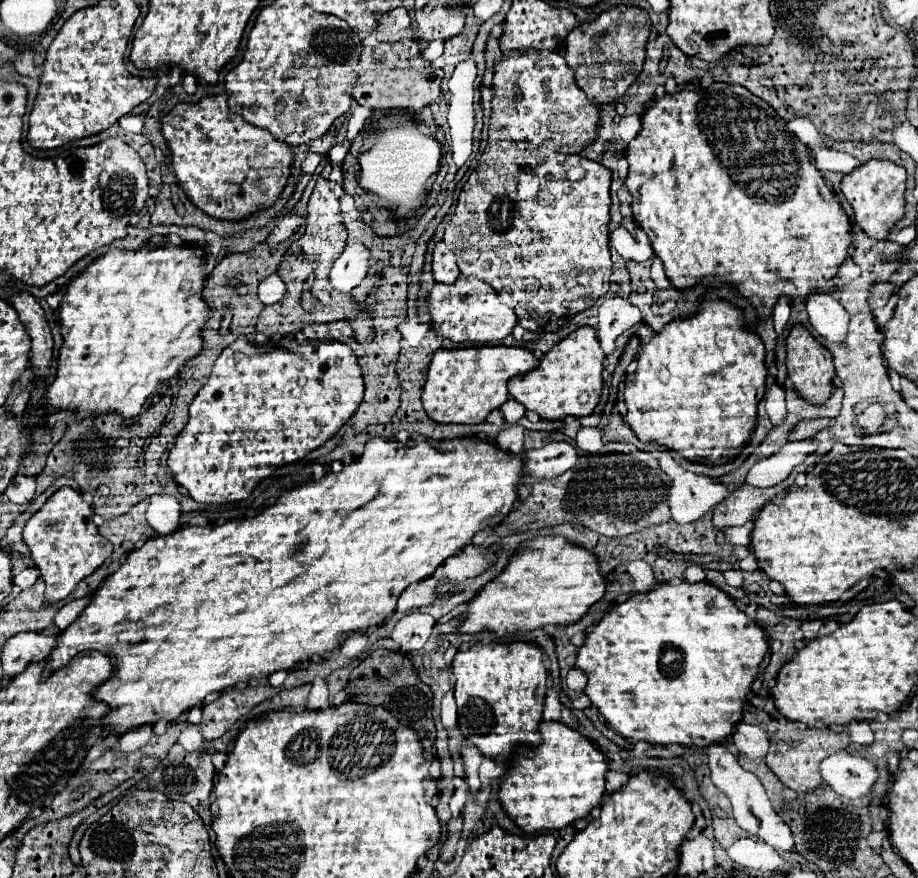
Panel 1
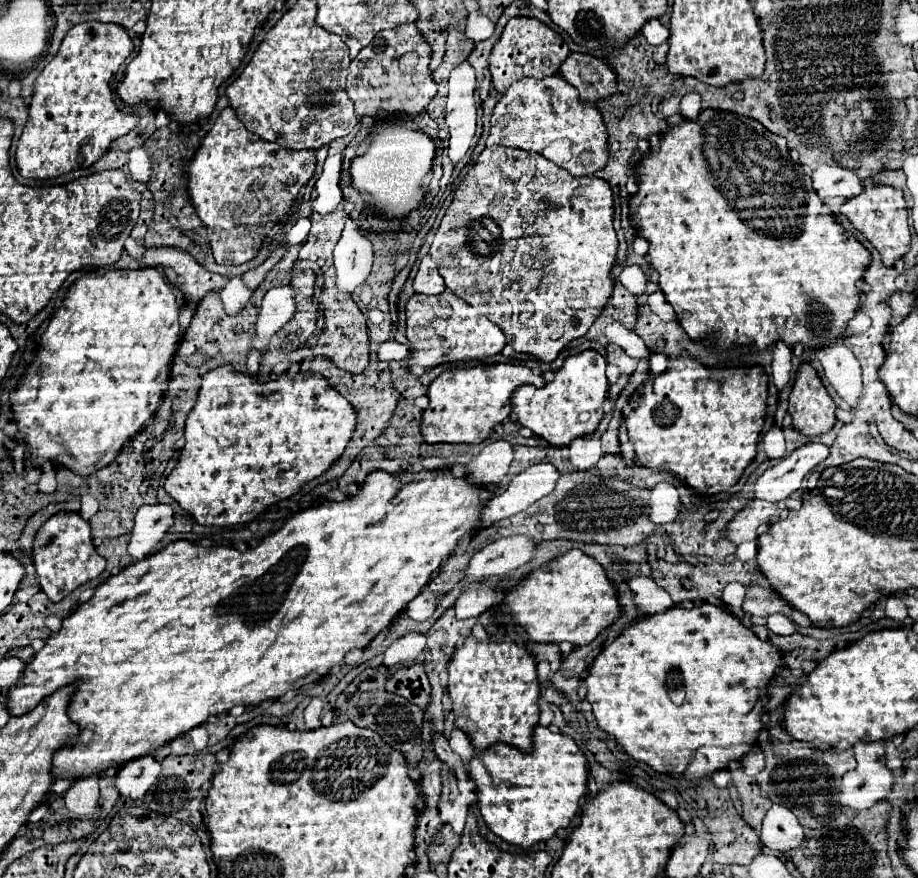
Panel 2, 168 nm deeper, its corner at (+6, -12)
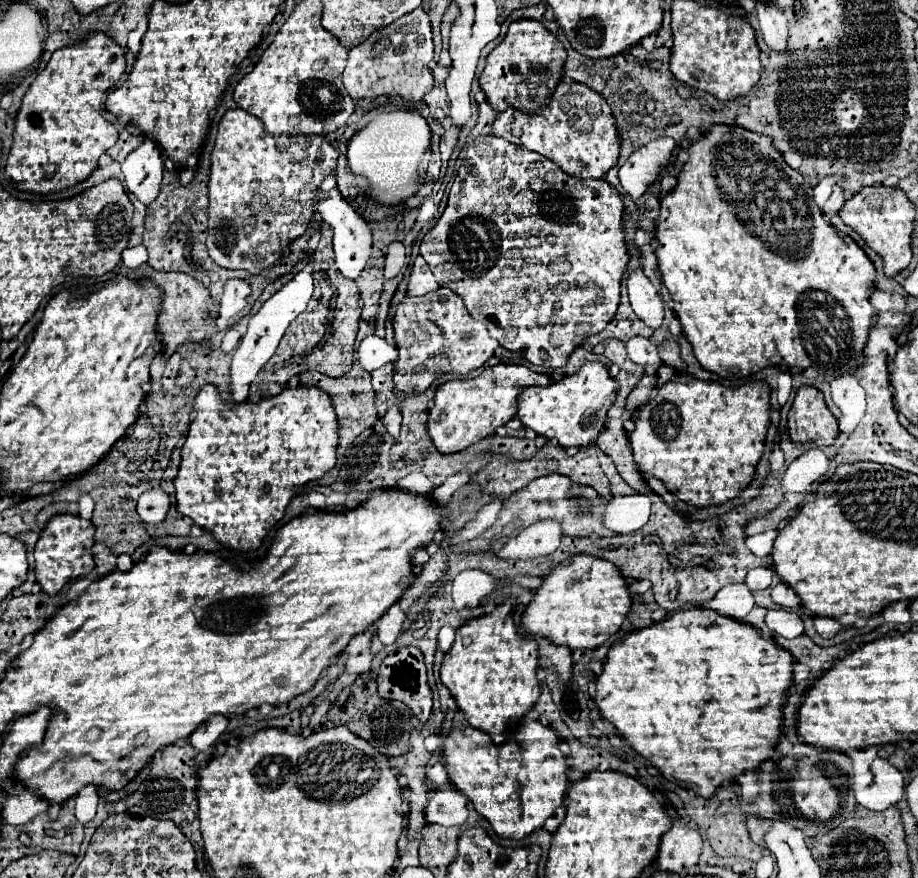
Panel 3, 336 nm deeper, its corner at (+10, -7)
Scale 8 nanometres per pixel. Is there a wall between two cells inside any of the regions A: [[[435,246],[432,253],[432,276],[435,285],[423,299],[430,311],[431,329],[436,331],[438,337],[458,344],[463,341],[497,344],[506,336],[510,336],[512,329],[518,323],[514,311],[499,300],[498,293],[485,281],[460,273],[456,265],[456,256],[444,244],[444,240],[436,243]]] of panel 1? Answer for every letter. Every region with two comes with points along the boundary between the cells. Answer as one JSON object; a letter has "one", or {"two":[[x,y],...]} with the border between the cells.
{"A":{"two":[[461,274],[453,282],[435,283]]}}

